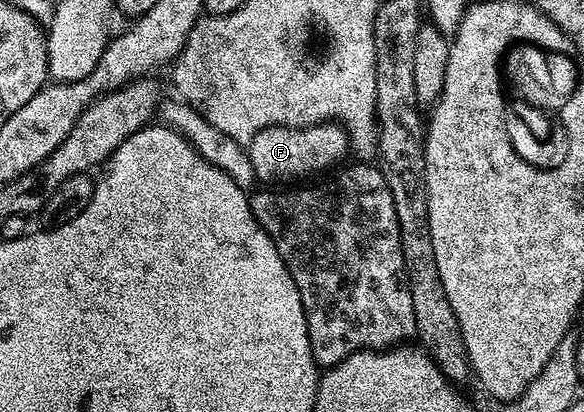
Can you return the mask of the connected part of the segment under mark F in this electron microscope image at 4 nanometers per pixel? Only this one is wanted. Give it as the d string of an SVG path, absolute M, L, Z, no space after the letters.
M338 123L306 125L303 129L294 129L288 125L274 125L257 131L257 135L245 147L252 161L256 178L263 183L275 183L278 177L303 177L306 173L315 173L318 169L338 166L346 153L349 153L347 132Z

